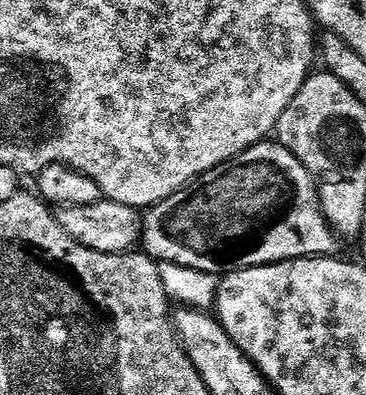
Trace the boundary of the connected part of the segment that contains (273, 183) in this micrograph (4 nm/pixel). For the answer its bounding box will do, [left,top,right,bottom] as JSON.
[145,142,339,277]

